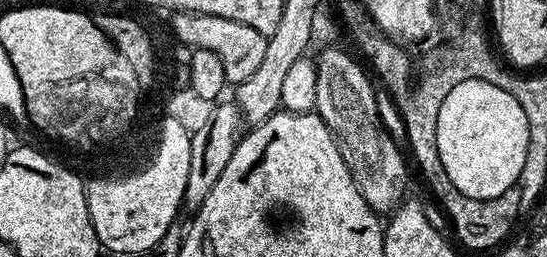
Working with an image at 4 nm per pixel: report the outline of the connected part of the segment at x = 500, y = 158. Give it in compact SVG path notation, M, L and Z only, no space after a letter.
M468 79L448 92L440 109L436 144L448 180L464 196L480 200L495 198L512 188L528 156L528 116L516 104L516 96L482 79Z

